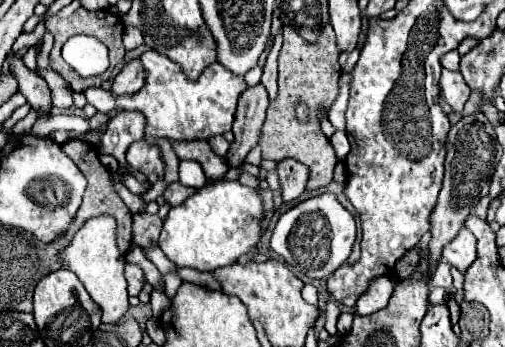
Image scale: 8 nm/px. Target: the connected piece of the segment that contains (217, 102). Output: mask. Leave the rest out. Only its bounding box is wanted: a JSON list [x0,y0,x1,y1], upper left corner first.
[85,51,247,145]

